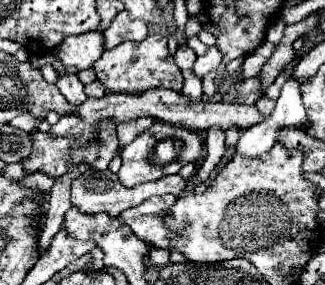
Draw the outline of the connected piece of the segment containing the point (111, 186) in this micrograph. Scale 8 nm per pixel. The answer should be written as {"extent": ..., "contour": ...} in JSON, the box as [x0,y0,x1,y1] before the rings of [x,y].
{"extent":[71,167,187,217],"contour":[[[91,167],[91,169],[87,169],[79,179],[73,181],[73,187],[71,187],[71,201],[73,201],[73,205],[81,207],[85,213],[105,211],[105,213],[111,213],[111,215],[115,217],[115,215],[123,213],[125,209],[143,203],[145,199],[149,199],[149,197],[153,197],[153,195],[165,195],[165,193],[179,195],[179,193],[185,189],[185,185],[187,185],[187,181],[181,179],[179,175],[165,175],[165,177],[161,177],[159,181],[149,181],[149,183],[141,183],[141,185],[137,185],[137,187],[133,187],[133,189],[125,189],[125,187],[119,183],[117,175],[111,173],[109,169],[97,171],[97,169]]]}

